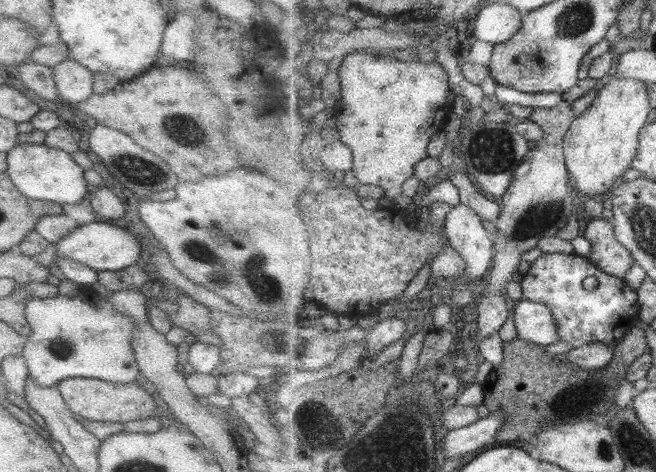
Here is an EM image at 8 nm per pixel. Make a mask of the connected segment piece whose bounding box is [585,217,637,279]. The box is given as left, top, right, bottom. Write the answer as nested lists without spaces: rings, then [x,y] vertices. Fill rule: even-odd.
[[[601,217],[593,218],[588,224],[585,236],[592,241],[594,252],[589,259],[604,272],[626,278],[637,264],[631,249],[618,240],[615,223]]]

